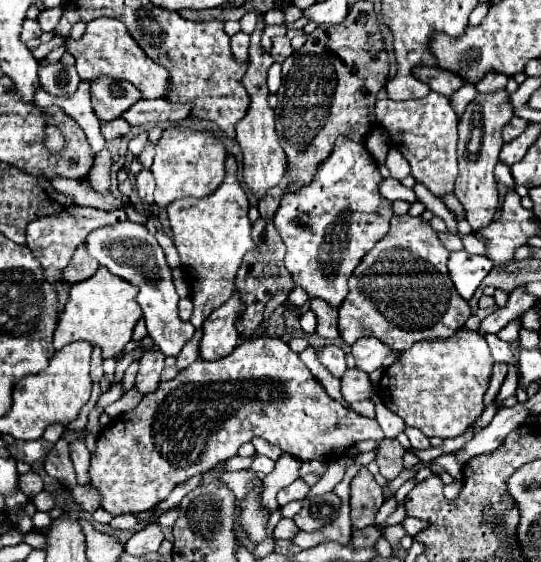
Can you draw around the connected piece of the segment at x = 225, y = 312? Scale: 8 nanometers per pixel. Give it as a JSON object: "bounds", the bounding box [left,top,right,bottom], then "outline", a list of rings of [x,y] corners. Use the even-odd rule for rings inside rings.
{"bounds":[200,295,242,361],"outline":[[[232,295],[222,307],[218,307],[204,321],[204,337],[200,341],[200,357],[204,361],[218,361],[230,355],[238,347],[236,319],[242,315],[242,303],[238,295]]]}

